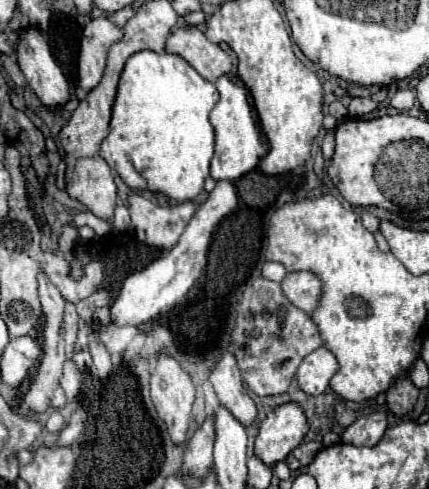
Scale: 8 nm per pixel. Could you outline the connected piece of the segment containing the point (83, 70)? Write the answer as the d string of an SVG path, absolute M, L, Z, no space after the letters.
M98 16L84 28L78 60L78 80L86 92L102 80L106 68L106 54L112 44L122 40L122 36L122 28L118 28L110 20L110 16Z

